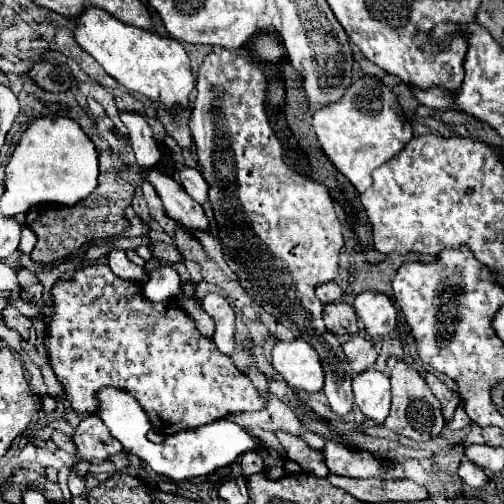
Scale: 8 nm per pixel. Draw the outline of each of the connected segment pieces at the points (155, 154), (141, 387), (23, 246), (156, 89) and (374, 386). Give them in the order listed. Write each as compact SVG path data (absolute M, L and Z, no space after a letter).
M122 111L120 119L130 131L130 143L140 171L146 171L146 167L156 165L160 161L160 149L152 139L152 129L146 119L136 111Z
M88 265L78 269L72 279L56 281L50 299L52 317L44 329L44 347L54 375L64 389L64 399L74 413L96 413L98 391L102 387L114 387L130 393L140 403L154 431L174 435L226 419L234 413L262 411L268 403L252 381L234 365L232 357L220 353L216 343L198 331L196 321L176 303L176 299L160 303L148 301L138 281L114 275L108 265Z
M30 227L22 229L22 239L20 239L20 253L30 253L36 245L36 235L30 231Z
M90 7L78 17L76 41L86 49L102 69L132 93L148 97L152 103L162 103L170 111L180 105L190 105L194 93L194 75L184 47L170 37L124 25L110 13Z
M374 367L352 377L352 389L358 409L372 421L384 423L390 409L390 379Z

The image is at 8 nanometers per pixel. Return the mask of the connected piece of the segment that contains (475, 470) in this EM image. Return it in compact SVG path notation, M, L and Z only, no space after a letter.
M470 461L460 463L458 475L460 475L462 481L464 481L468 487L472 487L472 489L484 489L484 487L490 483L490 477L484 473L484 469L480 469L478 465L474 465L474 463L470 463Z

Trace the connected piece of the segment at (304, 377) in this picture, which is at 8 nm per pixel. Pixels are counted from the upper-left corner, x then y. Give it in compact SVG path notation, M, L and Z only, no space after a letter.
M302 339L276 341L272 349L272 367L288 385L300 391L316 393L324 385L320 357L314 347Z

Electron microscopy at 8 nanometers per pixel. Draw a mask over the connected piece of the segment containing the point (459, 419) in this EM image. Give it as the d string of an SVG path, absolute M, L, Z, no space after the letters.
M460 405L457 407L454 416L449 420L448 427L451 430L461 430L470 424L470 419Z

